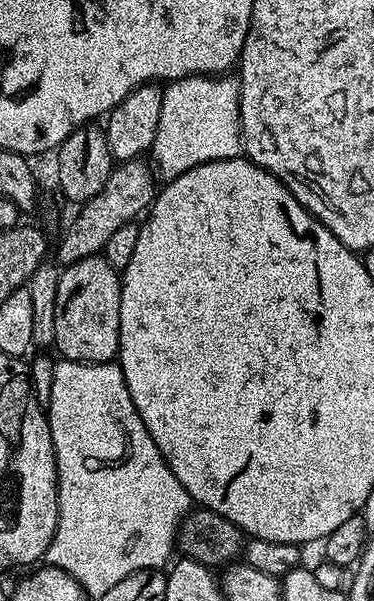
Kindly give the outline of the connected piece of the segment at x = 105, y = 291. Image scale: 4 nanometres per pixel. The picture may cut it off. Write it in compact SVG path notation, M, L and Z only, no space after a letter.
M102 254L66 264L57 285L57 325L54 350L78 363L110 363L119 354L121 275Z

